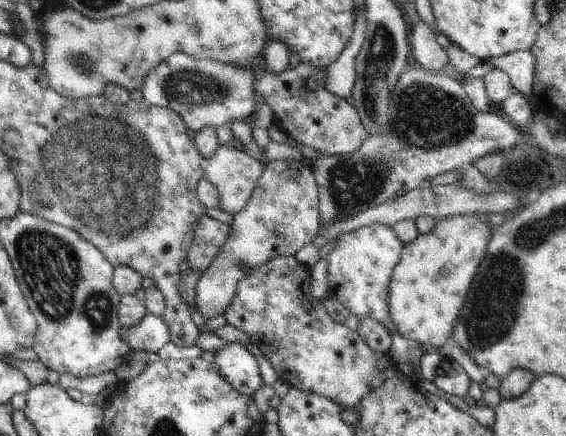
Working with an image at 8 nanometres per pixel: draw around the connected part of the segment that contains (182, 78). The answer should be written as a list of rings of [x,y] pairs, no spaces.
[[[176,52],[155,67],[146,79],[143,99],[150,105],[173,109],[196,133],[205,127],[221,128],[231,122],[242,122],[252,117],[262,99],[255,92],[254,66],[234,65],[230,62],[190,57]]]

